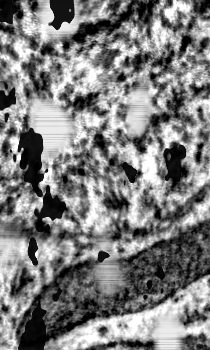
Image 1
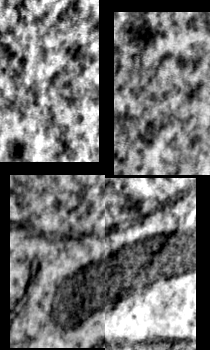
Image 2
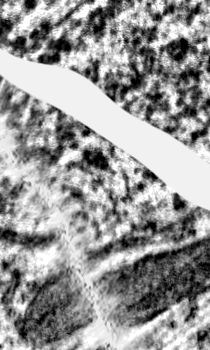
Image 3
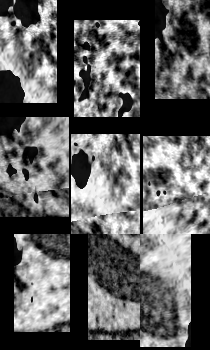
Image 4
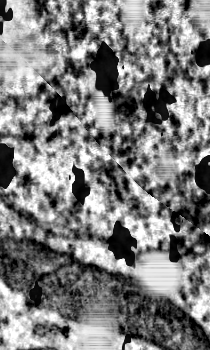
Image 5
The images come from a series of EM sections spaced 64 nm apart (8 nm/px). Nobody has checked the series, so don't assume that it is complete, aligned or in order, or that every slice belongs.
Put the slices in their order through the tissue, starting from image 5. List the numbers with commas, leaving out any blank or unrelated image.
5, 1, 3, 4, 2

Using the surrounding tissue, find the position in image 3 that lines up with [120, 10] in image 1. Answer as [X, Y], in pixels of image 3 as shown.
[127, 4]

